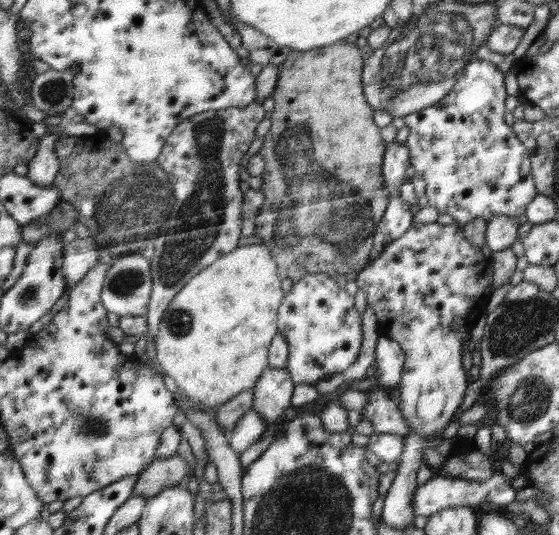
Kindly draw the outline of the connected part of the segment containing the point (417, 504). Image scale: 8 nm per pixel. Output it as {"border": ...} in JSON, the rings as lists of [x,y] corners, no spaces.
{"border":[[[501,472],[490,481],[470,481],[469,479],[434,476],[423,486],[418,486],[411,501],[414,518],[416,516],[430,517],[452,507],[479,507],[483,503],[507,506],[516,498],[516,490],[510,486],[508,478]]]}

